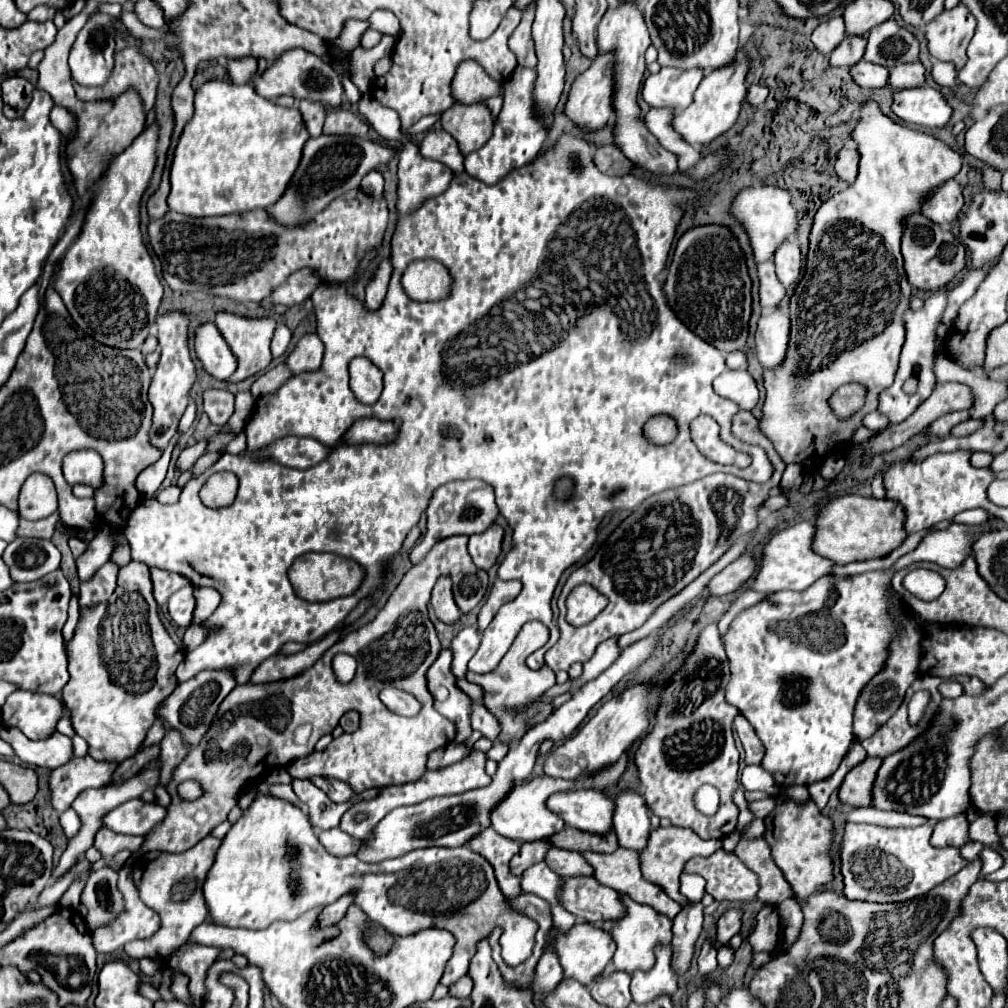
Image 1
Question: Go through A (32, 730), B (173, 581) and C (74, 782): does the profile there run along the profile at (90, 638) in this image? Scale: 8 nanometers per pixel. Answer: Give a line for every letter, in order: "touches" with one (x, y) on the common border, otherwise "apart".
A: touches (63, 704)
B: touches (152, 588)
C: touches (102, 760)

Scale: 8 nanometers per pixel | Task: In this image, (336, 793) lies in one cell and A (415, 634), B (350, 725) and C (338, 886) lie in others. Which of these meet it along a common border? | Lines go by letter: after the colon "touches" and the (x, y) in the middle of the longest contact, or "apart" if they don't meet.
A: touches (335, 778)
B: apart
C: apart

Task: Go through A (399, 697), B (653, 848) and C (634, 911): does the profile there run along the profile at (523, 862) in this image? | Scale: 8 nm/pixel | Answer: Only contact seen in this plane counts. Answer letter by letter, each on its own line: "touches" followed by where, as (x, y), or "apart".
A: apart
B: apart
C: apart

